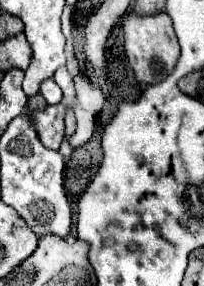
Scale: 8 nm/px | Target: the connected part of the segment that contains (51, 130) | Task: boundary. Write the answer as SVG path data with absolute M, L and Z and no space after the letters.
M59 67L53 75L55 83L61 83L63 89L63 99L57 105L49 105L45 111L35 111L35 127L39 133L39 139L49 147L49 149L59 149L63 139L65 139L65 111L77 107L77 93L73 87L73 79L67 73L67 67Z

